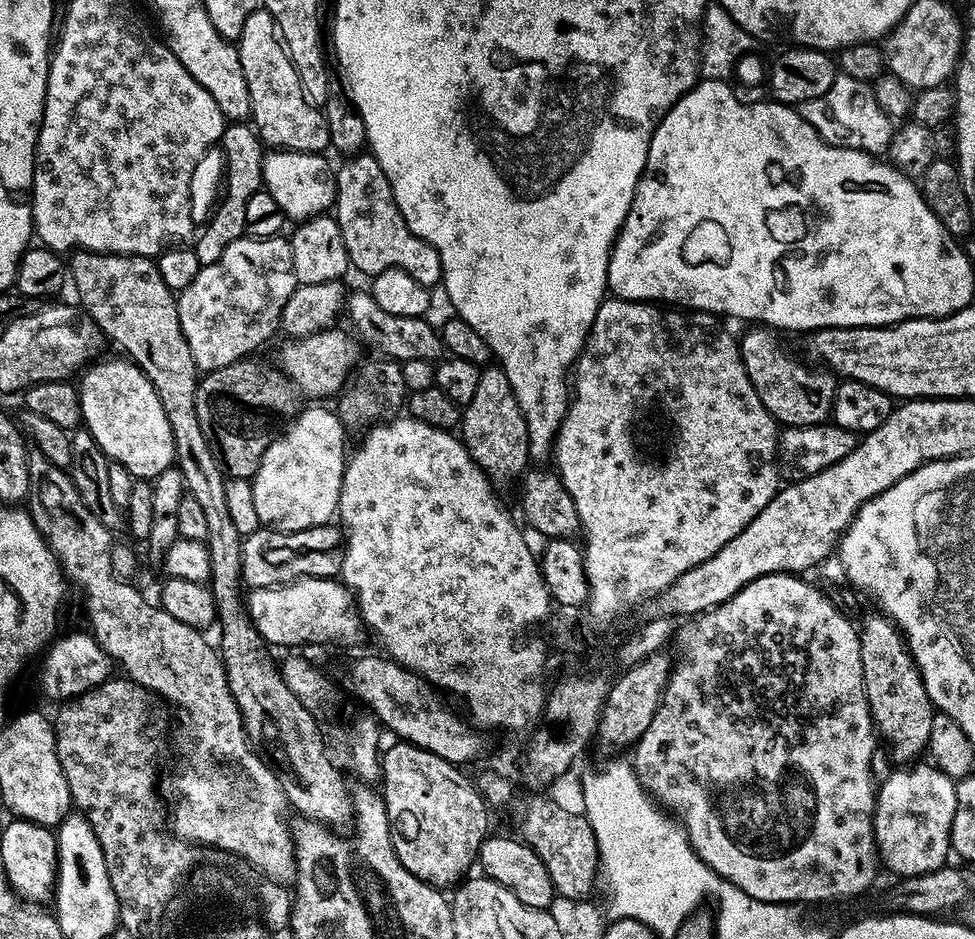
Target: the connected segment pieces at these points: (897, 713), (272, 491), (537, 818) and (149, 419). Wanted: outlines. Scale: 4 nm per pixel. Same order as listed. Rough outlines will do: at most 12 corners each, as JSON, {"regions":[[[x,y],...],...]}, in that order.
{"regions":[[[859,625],[868,709],[896,762],[930,738],[932,700],[900,629]],[[304,409],[251,479],[260,523],[331,524],[344,423]],[[536,796],[524,843],[557,896],[592,896],[600,855],[583,814]],[[127,358],[78,376],[109,461],[151,482],[176,463],[154,386]]]}

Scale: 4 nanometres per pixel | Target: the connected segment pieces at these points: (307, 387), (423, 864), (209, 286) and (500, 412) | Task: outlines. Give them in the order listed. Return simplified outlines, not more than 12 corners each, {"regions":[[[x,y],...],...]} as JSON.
{"regions":[[[333,326],[289,339],[279,367],[303,395],[335,397],[361,341]],[[407,742],[380,771],[394,854],[463,881],[490,809],[459,767]],[[245,234],[176,296],[201,373],[277,335],[283,235]],[[483,369],[462,439],[493,485],[530,464],[510,378]]]}

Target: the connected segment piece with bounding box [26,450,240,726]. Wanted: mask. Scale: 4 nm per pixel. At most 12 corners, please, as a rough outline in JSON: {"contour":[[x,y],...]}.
{"contour":[[28,454],[27,509],[93,636],[186,726],[237,720],[221,653],[114,572],[113,533]]}

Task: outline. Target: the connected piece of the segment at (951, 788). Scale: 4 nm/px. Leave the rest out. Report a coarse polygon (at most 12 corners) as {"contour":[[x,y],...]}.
{"contour":[[912,762],[879,781],[879,863],[949,863],[956,780]]}

